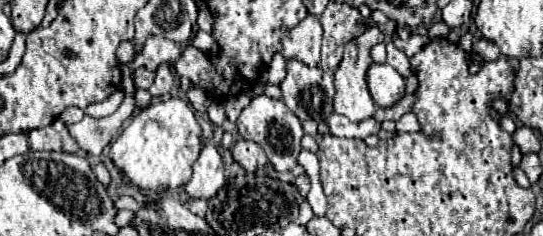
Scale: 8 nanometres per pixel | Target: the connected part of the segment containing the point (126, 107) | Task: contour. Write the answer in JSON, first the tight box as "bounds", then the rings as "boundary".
{"bounds":[68,63,136,155],"boundary":[[[130,63],[122,65],[122,89],[124,89],[124,101],[116,113],[102,119],[84,115],[82,121],[68,127],[70,135],[78,141],[78,147],[82,151],[90,155],[100,155],[102,149],[110,143],[110,139],[118,133],[122,123],[132,117],[136,109],[136,85],[130,73]]]}

